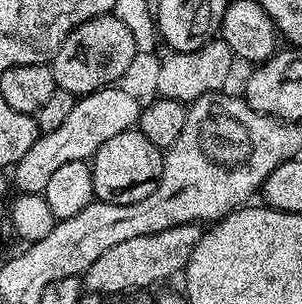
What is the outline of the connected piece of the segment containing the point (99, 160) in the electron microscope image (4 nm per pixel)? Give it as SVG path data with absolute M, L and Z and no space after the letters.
M138 129L117 133L117 137L109 137L109 141L105 141L105 145L101 145L101 149L97 149L97 153L90 160L96 200L113 205L133 205L137 201L145 201L145 197L149 197L149 193L153 193L153 189L157 189L161 181L163 156L161 148L153 145L153 141L149 141L149 137L145 137Z

